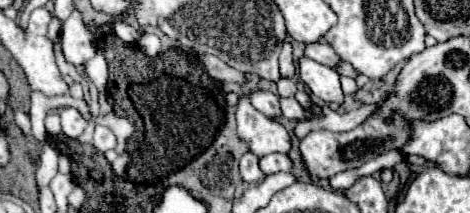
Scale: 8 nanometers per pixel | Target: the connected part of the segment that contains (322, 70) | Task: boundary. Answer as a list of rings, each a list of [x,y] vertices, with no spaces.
[[[301,56],[297,64],[299,64],[299,78],[309,86],[311,94],[315,94],[325,104],[331,104],[333,110],[337,110],[337,106],[343,102],[339,74],[333,68],[327,68],[307,56]]]

